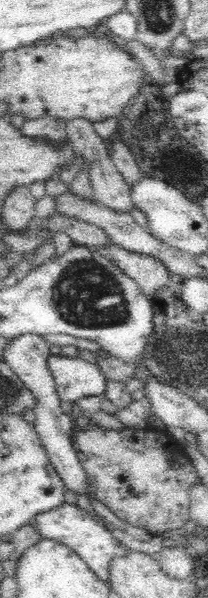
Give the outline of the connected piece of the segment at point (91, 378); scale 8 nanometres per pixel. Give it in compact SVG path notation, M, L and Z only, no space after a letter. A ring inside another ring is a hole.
M62 353L49 354L47 365L61 401L72 404L85 396L104 396L107 378L97 364Z

